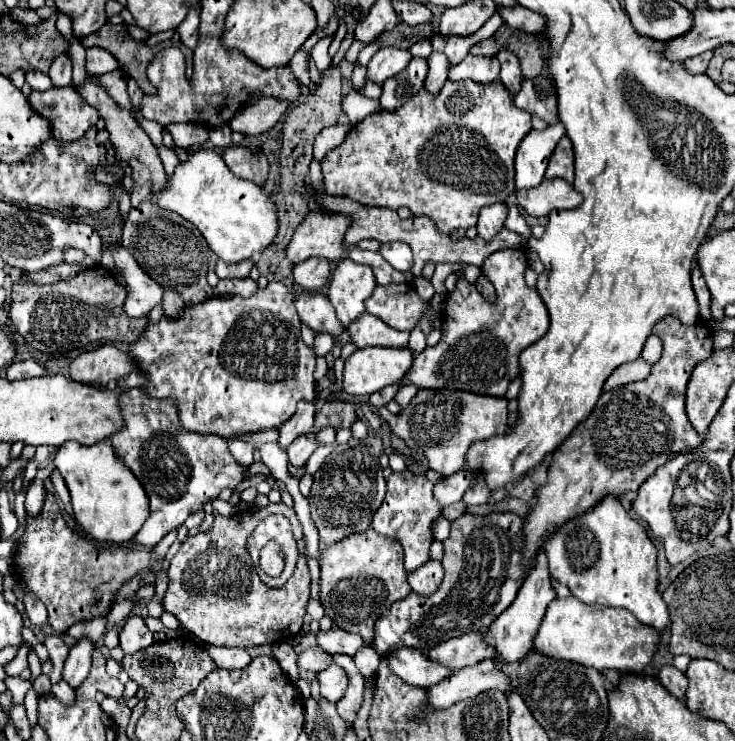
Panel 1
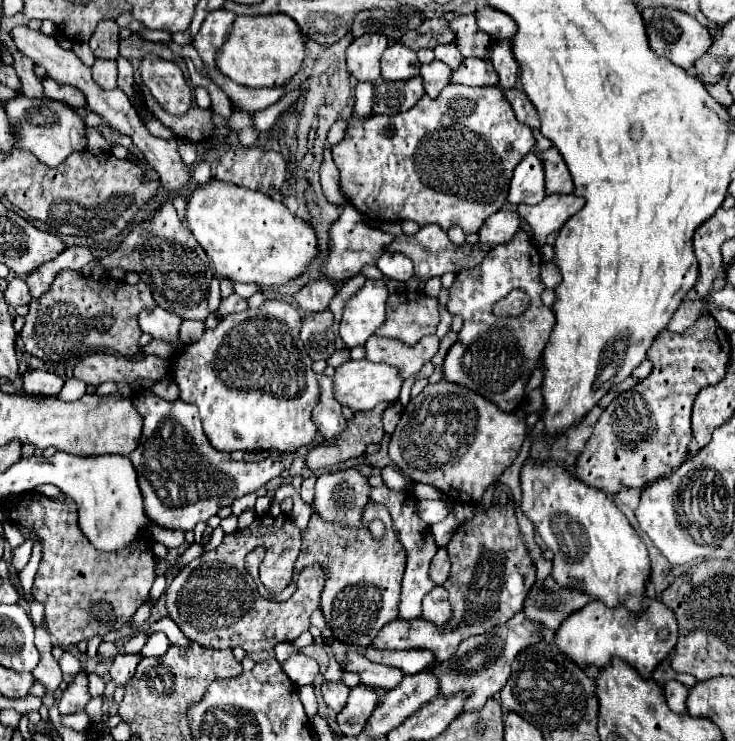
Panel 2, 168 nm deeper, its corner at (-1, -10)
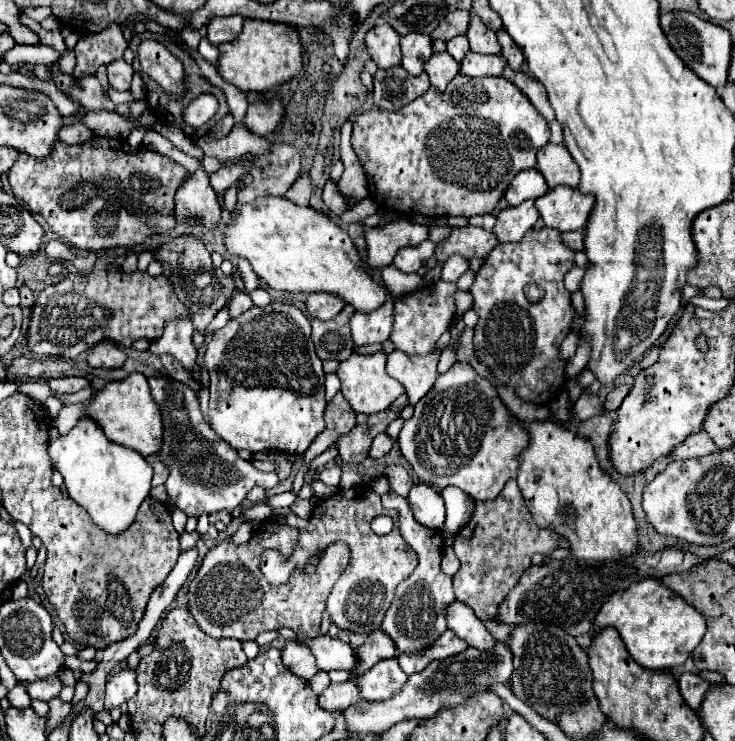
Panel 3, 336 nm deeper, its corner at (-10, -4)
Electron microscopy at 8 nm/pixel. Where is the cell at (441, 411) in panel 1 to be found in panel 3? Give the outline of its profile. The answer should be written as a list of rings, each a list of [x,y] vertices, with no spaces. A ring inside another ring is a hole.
[[[458,363],[450,367],[444,375],[438,375],[434,387],[418,401],[414,415],[404,423],[398,445],[402,455],[412,465],[414,473],[420,481],[428,485],[436,485],[438,489],[446,485],[456,485],[472,499],[490,501],[496,499],[508,479],[514,479],[518,473],[518,459],[520,453],[528,449],[530,437],[524,423],[512,415],[512,411],[504,405],[496,387],[480,377],[468,363]]]

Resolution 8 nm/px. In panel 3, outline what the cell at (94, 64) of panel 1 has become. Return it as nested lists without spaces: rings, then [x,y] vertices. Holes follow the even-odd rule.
[[[116,59],[106,67],[106,71],[108,71],[108,81],[110,81],[112,89],[116,89],[116,91],[128,91],[130,89],[130,81],[134,75],[132,65],[128,65],[124,59]]]

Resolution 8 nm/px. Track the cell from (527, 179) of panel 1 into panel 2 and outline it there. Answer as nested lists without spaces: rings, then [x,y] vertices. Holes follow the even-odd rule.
[[[529,153],[513,171],[507,201],[511,205],[537,205],[545,195],[543,163],[533,153]]]

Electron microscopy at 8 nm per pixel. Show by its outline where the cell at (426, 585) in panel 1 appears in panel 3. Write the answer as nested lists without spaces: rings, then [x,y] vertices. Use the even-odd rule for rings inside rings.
[[[452,601],[446,607],[446,623],[448,623],[448,629],[454,631],[460,639],[464,639],[470,647],[486,651],[496,643],[494,637],[486,631],[484,623],[474,615],[472,607],[460,601]]]

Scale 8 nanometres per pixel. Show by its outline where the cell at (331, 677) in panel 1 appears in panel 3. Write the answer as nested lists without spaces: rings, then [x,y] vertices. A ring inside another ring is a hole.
[[[344,681],[344,683],[330,683],[324,693],[318,699],[318,705],[324,711],[344,711],[350,705],[356,705],[360,699],[358,687],[354,681]]]

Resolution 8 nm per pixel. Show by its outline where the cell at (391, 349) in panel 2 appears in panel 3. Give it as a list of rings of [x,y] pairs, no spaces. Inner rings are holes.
[[[434,347],[426,355],[408,355],[400,349],[394,349],[388,355],[386,371],[390,377],[398,379],[406,387],[406,393],[408,393],[412,405],[416,405],[434,385],[434,381],[438,377],[436,365],[438,365],[442,351],[444,349]]]

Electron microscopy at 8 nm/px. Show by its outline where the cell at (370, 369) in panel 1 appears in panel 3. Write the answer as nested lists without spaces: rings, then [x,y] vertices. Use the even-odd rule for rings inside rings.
[[[352,353],[346,361],[340,363],[338,367],[338,377],[342,381],[342,393],[346,397],[346,401],[352,405],[352,409],[356,413],[380,413],[384,409],[388,409],[402,393],[404,393],[404,385],[396,379],[392,379],[386,373],[386,355],[384,353],[372,353],[372,355],[356,355]]]

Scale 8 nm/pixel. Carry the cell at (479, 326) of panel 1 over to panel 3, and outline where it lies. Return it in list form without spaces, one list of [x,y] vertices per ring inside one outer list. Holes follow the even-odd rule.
[[[530,229],[520,241],[516,243],[498,243],[488,257],[484,257],[482,267],[476,273],[476,279],[472,283],[472,287],[468,289],[468,293],[474,299],[472,309],[478,313],[478,323],[474,327],[474,337],[484,337],[484,349],[476,347],[476,359],[486,365],[496,381],[502,381],[504,385],[510,385],[516,395],[522,401],[528,403],[548,403],[552,399],[552,395],[564,385],[564,361],[560,361],[558,357],[558,349],[560,343],[564,341],[564,337],[570,333],[572,329],[572,321],[576,317],[576,311],[570,303],[570,293],[564,287],[564,273],[574,265],[574,251],[568,249],[562,241],[560,241],[560,233],[554,229]],[[528,283],[536,283],[540,285],[546,295],[538,301],[538,303],[528,303],[524,297],[524,285]]]

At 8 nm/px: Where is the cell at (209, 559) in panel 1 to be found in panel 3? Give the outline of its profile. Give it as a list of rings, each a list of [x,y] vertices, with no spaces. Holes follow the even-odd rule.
[[[266,519],[256,529],[256,533],[248,543],[234,545],[230,537],[226,537],[222,543],[218,543],[206,553],[196,575],[188,583],[188,593],[186,593],[188,601],[186,607],[190,609],[198,627],[204,629],[206,635],[214,639],[234,637],[240,641],[252,641],[262,631],[282,629],[282,627],[288,627],[294,633],[304,635],[306,639],[320,635],[320,621],[322,621],[322,611],[326,609],[326,599],[334,583],[338,581],[340,573],[348,565],[348,545],[344,543],[328,545],[328,549],[322,553],[316,573],[304,575],[300,571],[294,571],[286,585],[280,587],[270,585],[260,571],[260,555],[264,549],[274,549],[274,545],[280,547],[282,539],[288,539],[284,535],[294,535],[294,531],[298,529],[286,523],[278,523],[276,519],[274,521]]]

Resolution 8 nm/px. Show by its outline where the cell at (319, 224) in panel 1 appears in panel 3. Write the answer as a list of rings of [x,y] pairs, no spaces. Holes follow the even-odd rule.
[[[396,219],[384,227],[372,227],[364,231],[368,249],[368,267],[386,267],[392,263],[396,251],[406,245],[418,245],[428,237],[428,227],[412,223],[408,219]]]

